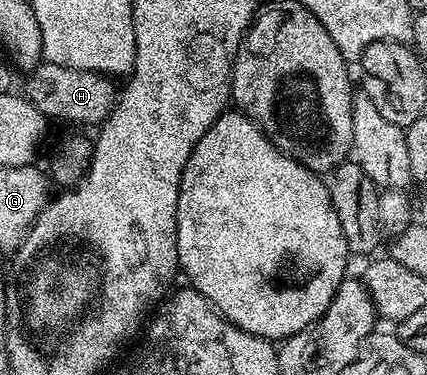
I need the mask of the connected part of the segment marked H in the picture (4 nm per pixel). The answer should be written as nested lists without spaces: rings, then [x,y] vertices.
[[[42,61],[32,71],[28,72],[26,79],[29,80],[25,83],[25,91],[23,90],[24,98],[34,103],[50,120],[66,119],[69,123],[94,123],[94,125],[100,125],[105,122],[109,112],[117,104],[118,84],[113,84],[116,82],[110,76],[101,75],[98,71],[80,71],[79,69],[71,69],[63,65]]]

